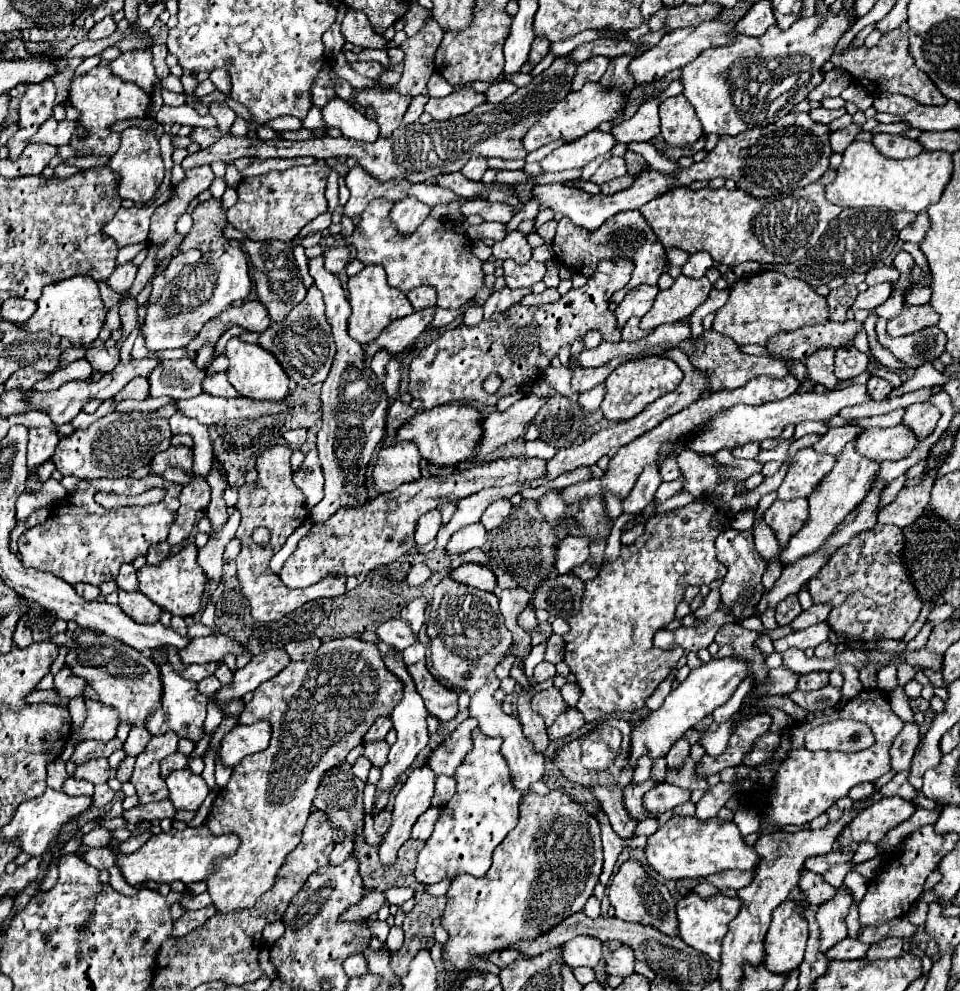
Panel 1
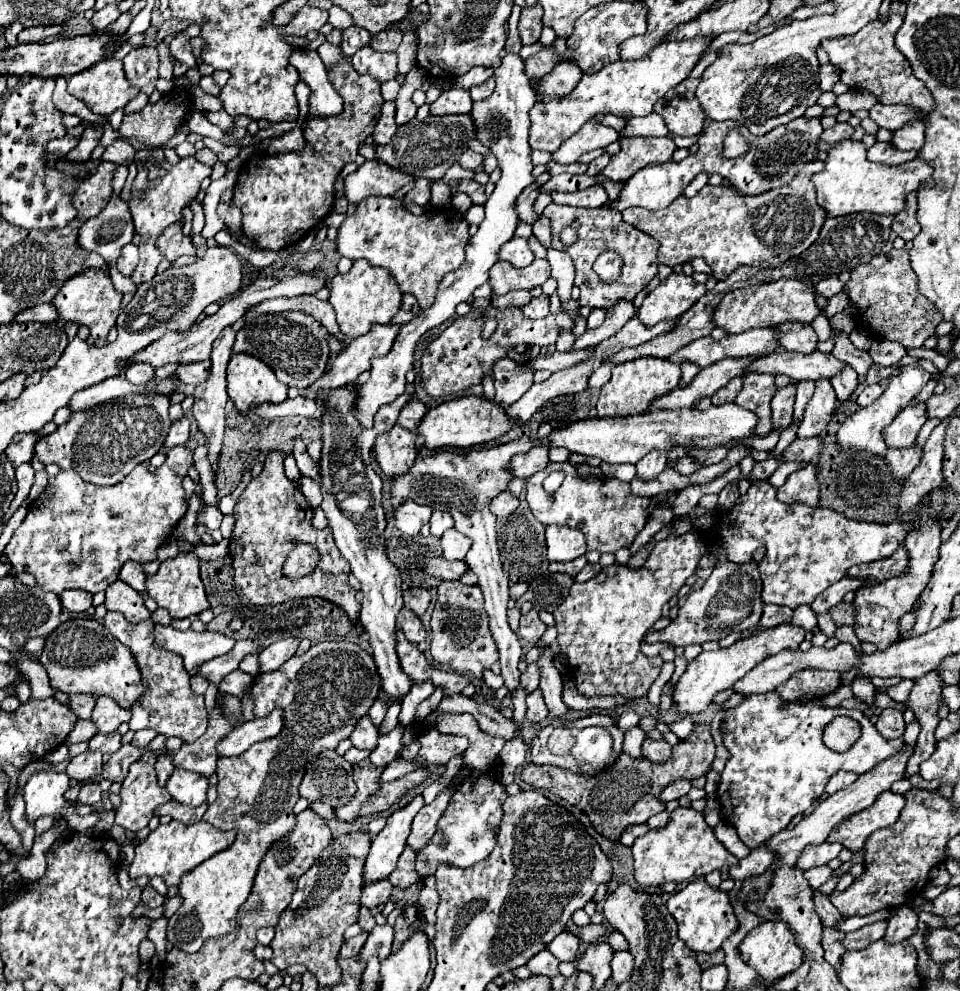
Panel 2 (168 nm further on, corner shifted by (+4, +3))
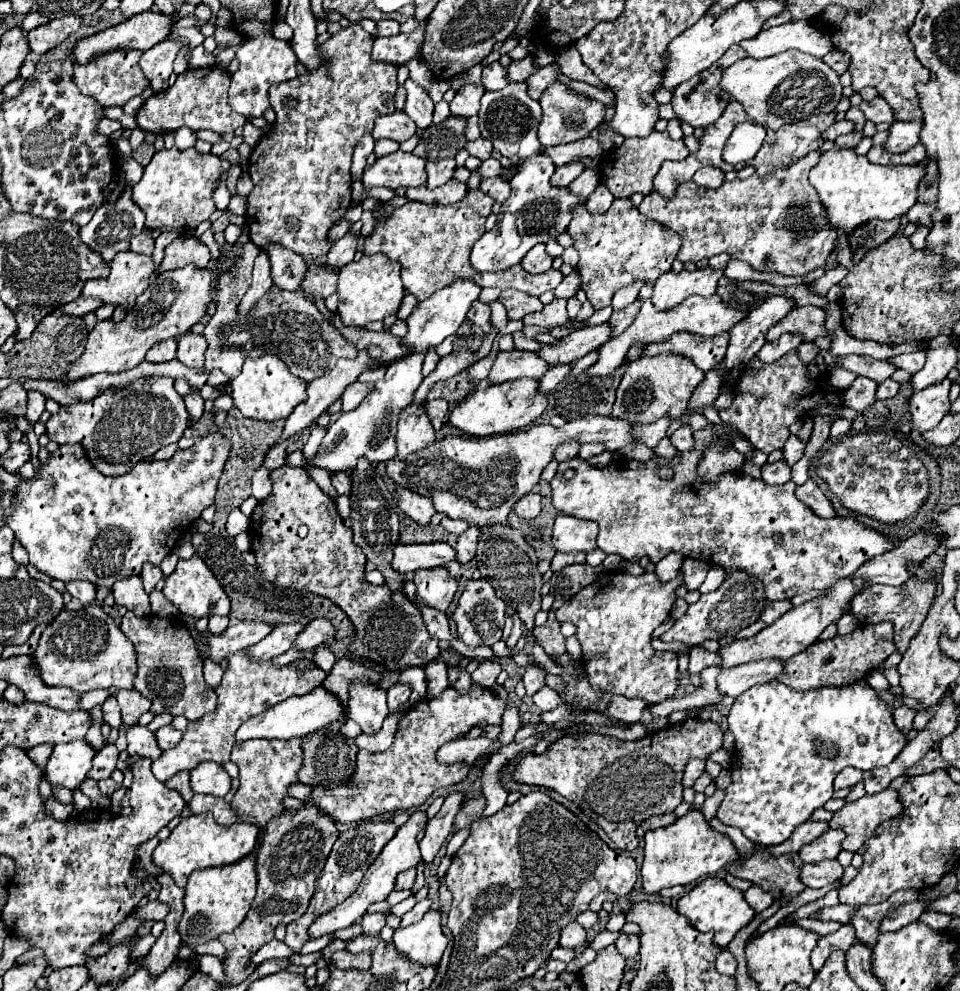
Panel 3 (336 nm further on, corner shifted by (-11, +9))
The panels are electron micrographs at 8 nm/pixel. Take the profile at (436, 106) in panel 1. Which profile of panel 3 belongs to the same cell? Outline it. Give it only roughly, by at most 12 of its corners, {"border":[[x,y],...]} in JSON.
{"border":[[463,85],[451,101],[451,115],[471,117],[479,111],[483,85]]}

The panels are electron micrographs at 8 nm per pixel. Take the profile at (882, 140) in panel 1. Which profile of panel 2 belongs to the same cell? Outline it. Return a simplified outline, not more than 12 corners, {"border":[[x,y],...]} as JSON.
{"border":[[874,143],[868,159],[902,165],[918,157],[916,151],[896,151],[892,143]]}

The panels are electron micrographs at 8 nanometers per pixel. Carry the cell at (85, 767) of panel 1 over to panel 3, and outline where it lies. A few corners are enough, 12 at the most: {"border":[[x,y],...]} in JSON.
{"border":[[107,743],[93,759],[89,779],[107,779],[119,751]]}

